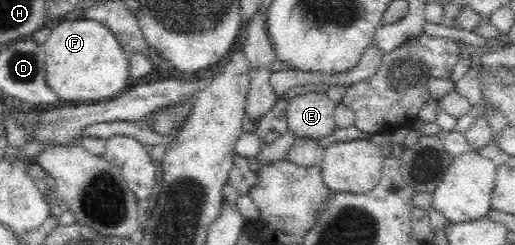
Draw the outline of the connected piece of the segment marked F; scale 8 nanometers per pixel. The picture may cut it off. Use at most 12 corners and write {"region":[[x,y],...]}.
{"region":[[104,24],[51,26],[42,48],[59,100],[128,89],[129,58]]}

